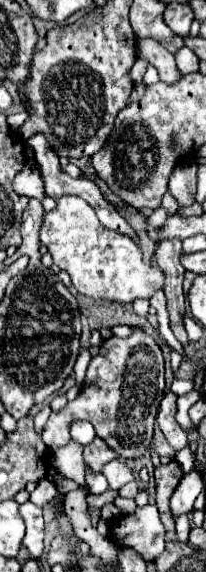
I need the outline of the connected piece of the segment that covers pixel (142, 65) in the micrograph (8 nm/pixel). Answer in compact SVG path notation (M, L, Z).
M137 59L131 67L129 76L134 84L140 84L143 82L143 77L146 72L148 62L142 59Z

